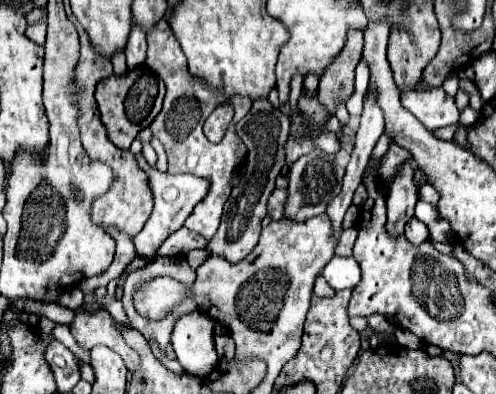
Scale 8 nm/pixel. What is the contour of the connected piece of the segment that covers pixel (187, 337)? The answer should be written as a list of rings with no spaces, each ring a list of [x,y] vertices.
[[[194,309],[182,315],[172,331],[172,349],[186,373],[208,377],[218,363],[214,349],[214,321]]]

